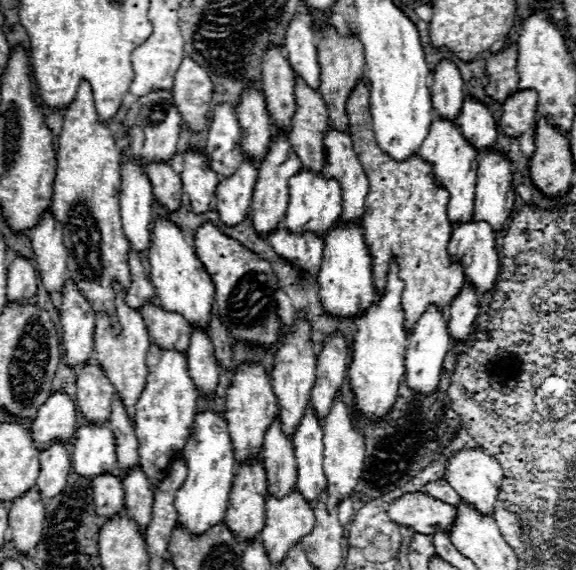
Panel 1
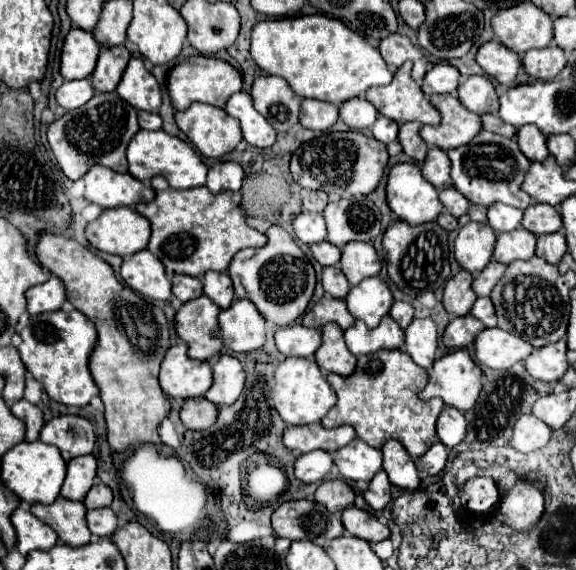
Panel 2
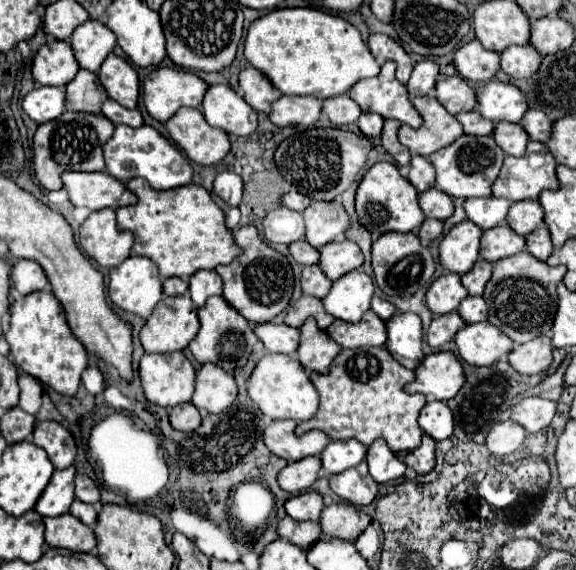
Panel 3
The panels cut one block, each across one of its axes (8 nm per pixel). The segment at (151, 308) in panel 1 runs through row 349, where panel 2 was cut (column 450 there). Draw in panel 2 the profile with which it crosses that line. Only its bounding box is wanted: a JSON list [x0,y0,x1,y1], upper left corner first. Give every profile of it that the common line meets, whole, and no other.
[422,148,452,190]

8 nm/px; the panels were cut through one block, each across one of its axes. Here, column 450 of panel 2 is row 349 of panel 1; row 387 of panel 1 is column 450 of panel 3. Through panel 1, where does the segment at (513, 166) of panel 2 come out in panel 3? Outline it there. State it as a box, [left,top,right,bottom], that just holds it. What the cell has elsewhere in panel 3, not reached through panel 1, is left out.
[430,134,506,200]

